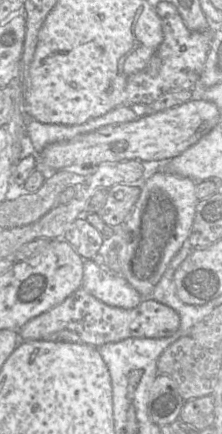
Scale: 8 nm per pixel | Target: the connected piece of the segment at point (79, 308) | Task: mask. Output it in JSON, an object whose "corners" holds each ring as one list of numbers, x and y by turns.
{"corners":[[82,287,63,302,27,321,17,332,20,341,42,340,82,343,100,347,127,338,165,338,180,327,180,317,171,307,152,299,143,299,132,309,109,306]]}

